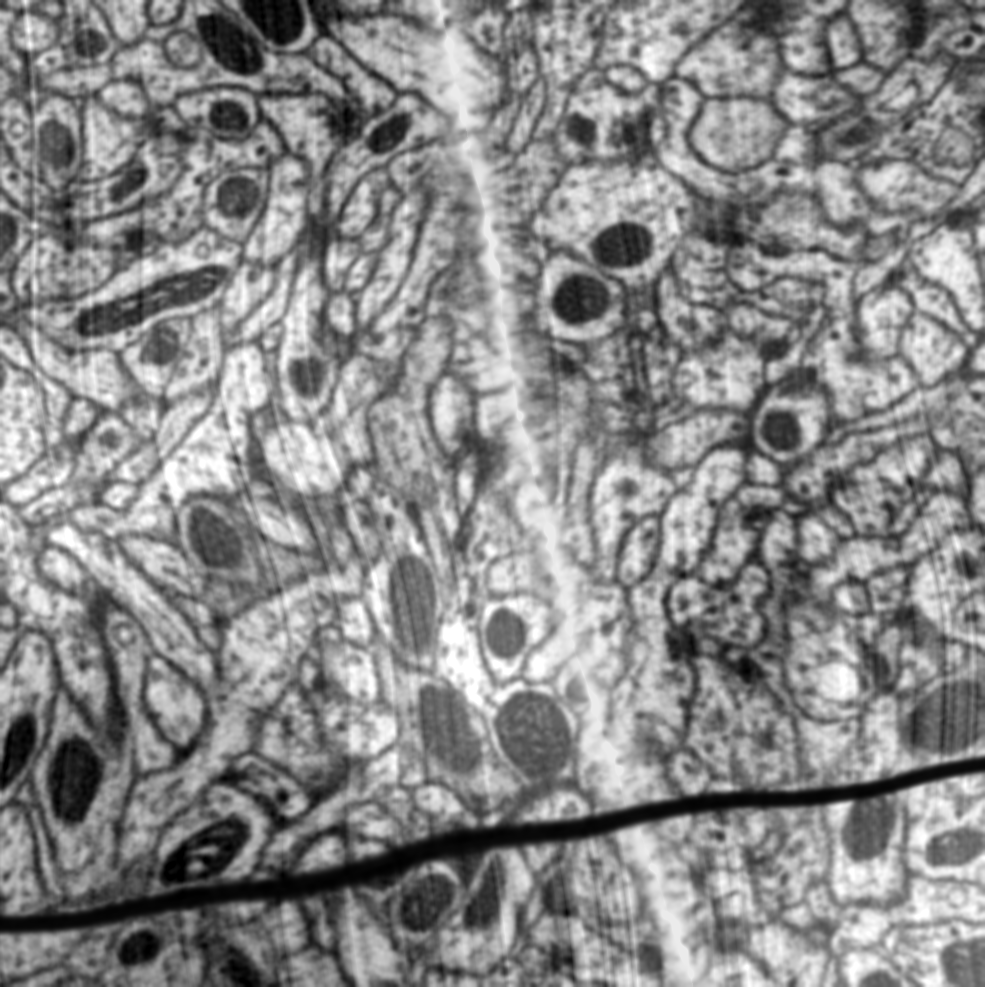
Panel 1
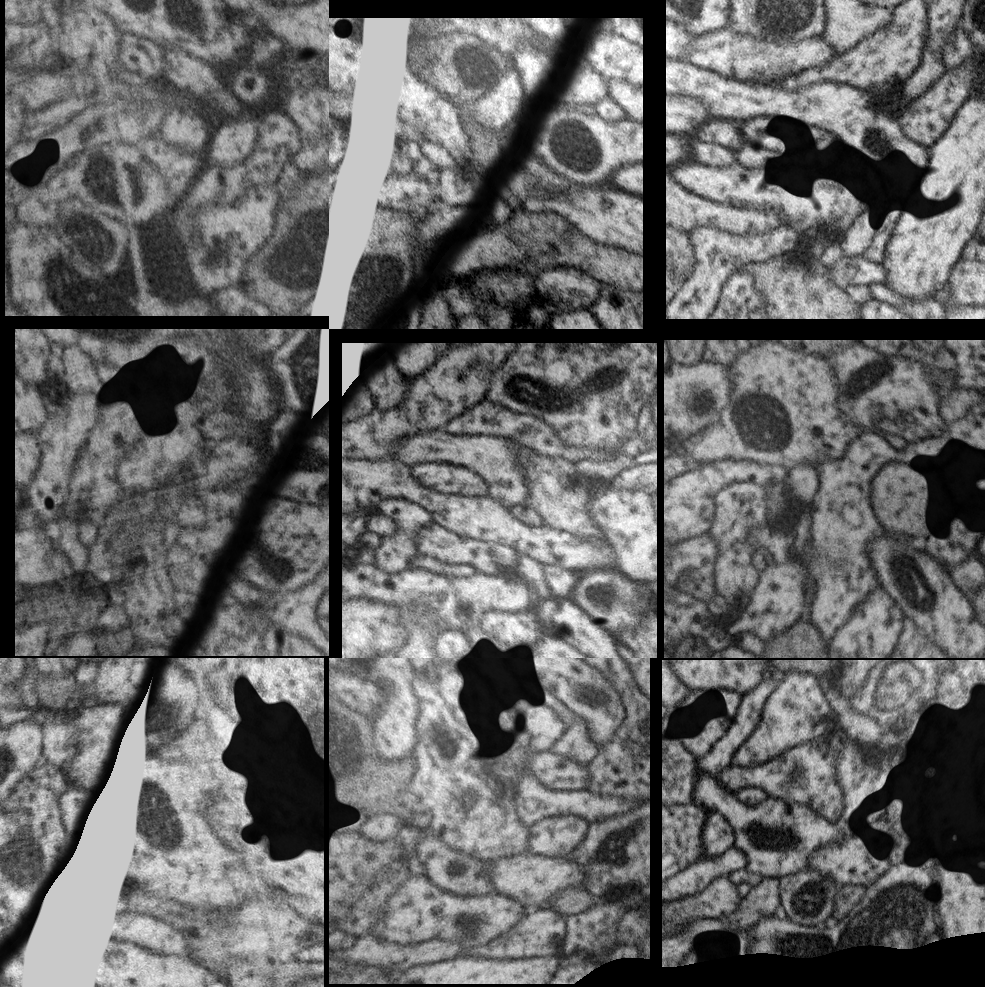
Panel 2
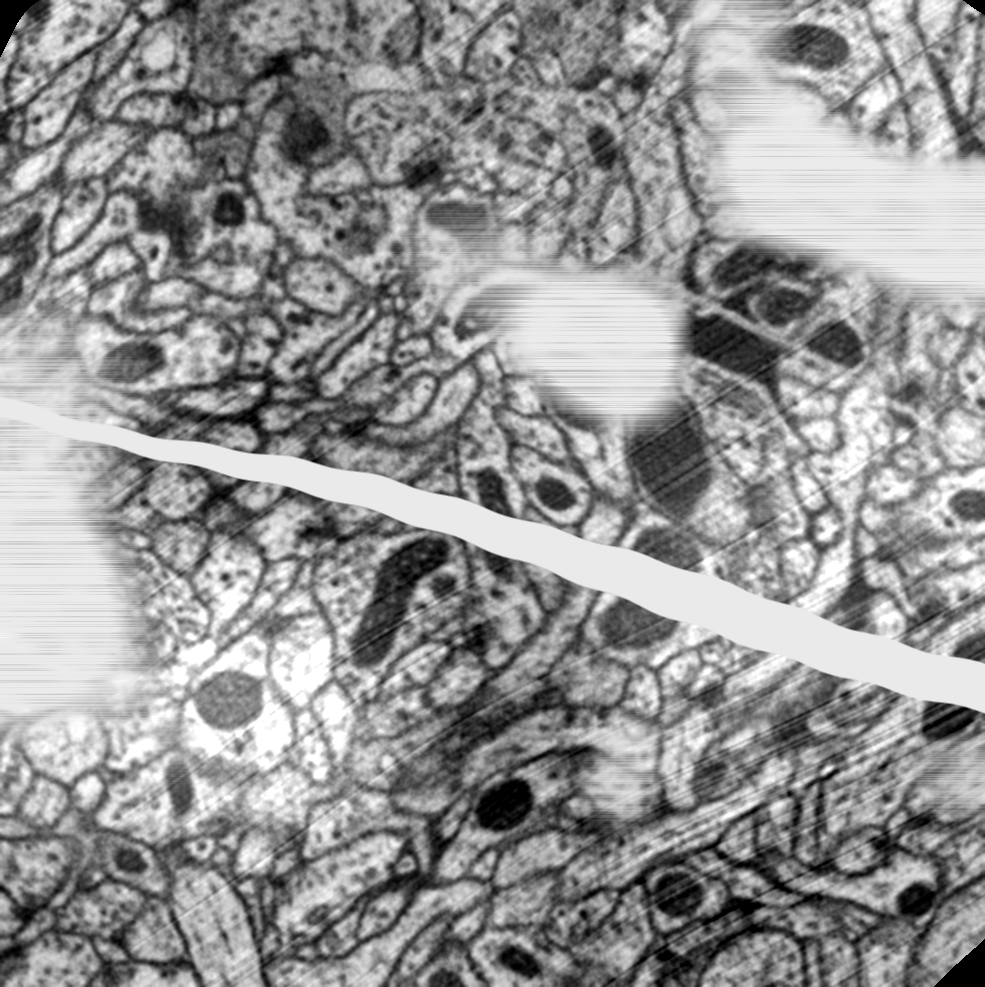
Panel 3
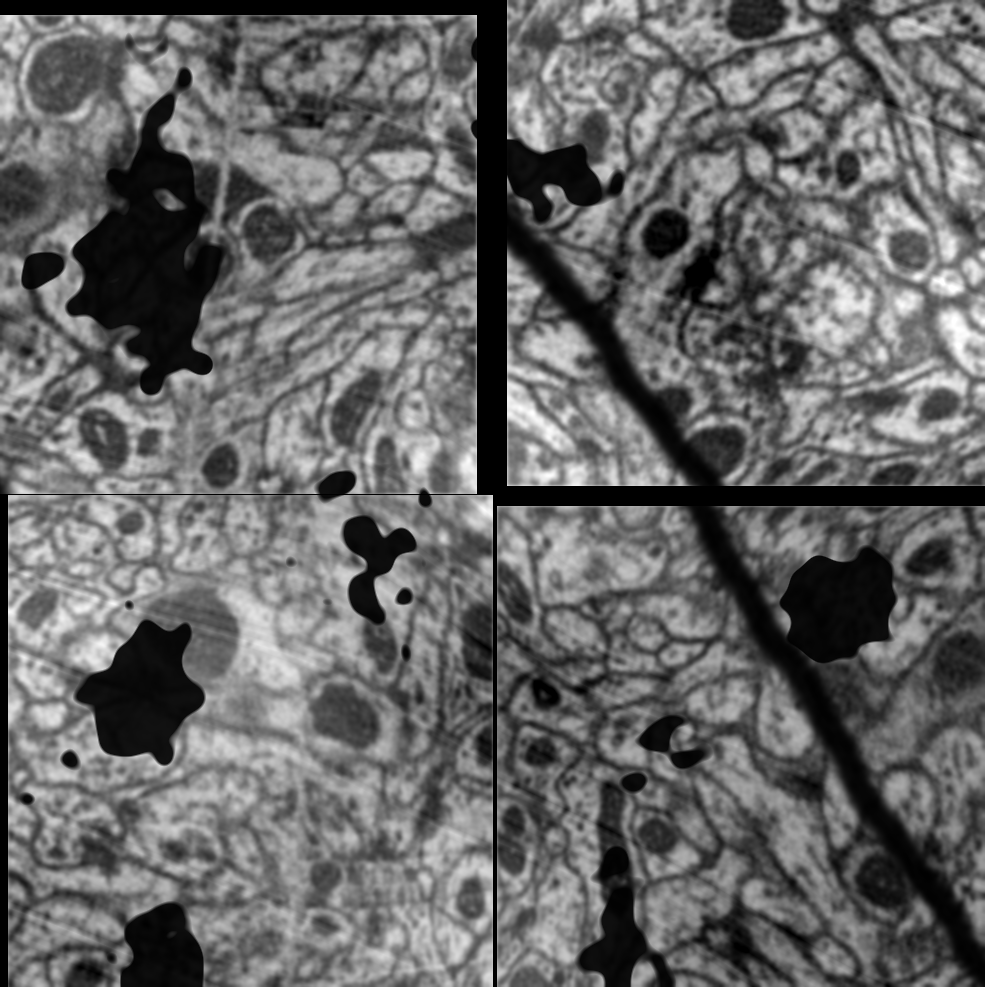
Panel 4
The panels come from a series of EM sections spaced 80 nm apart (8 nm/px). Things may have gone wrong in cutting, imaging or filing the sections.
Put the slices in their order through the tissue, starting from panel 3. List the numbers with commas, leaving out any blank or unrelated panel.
3, 2, 1, 4

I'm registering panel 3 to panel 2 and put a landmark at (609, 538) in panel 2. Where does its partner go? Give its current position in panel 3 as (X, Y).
(261, 506)

